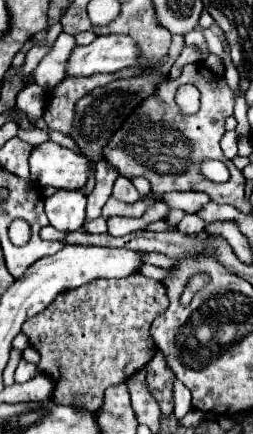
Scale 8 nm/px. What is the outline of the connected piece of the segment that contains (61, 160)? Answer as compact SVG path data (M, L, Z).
M46 141L32 149L30 177L40 187L80 191L90 177L90 161L84 155Z

